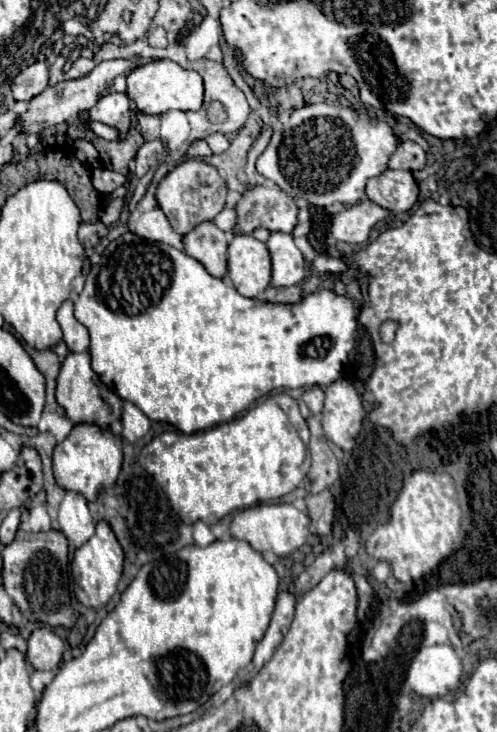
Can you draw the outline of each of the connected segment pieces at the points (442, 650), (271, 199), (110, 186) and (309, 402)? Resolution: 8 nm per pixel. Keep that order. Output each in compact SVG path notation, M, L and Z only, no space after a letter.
M450 644L420 648L408 668L410 688L424 698L446 696L458 688L462 662Z
M254 186L236 204L238 234L252 234L254 228L292 232L298 224L296 202L280 188Z
M96 168L92 172L92 186L100 192L100 194L108 194L112 190L116 190L118 186L122 186L126 182L126 176L114 172L114 170L106 170L106 168Z
M314 386L314 388L310 388L310 390L304 392L302 400L306 402L306 406L310 408L312 414L320 414L320 410L322 410L322 402L324 402L324 392L322 392L318 386Z

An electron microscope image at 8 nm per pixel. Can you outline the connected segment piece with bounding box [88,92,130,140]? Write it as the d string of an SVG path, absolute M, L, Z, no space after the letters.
M116 92L102 96L102 102L98 102L94 108L88 110L88 122L104 122L116 126L120 130L120 140L124 140L130 126L128 96Z

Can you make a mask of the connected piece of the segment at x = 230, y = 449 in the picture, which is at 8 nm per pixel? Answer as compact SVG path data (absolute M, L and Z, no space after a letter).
M272 396L262 404L250 408L240 418L214 426L206 432L196 434L164 432L142 448L138 462L144 470L148 470L154 476L158 486L168 496L172 510L182 518L182 522L192 524L196 520L202 520L204 524L216 524L232 510L250 508L268 500L278 500L280 496L290 494L294 488L298 488L306 476L306 472L302 470L306 454L308 448L304 446L296 428L290 424L288 416Z

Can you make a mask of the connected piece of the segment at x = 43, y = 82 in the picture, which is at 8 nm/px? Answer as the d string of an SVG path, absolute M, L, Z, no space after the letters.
M34 62L24 68L12 82L12 94L18 102L28 102L48 88L48 66L44 62Z

